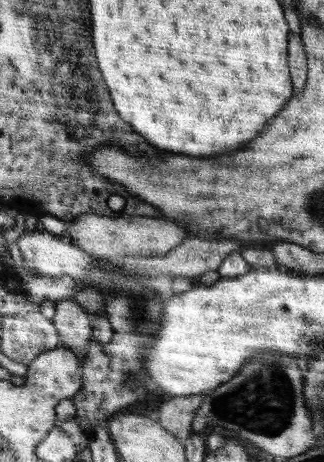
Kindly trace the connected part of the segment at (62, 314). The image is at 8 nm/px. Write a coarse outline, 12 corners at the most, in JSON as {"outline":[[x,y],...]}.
{"outline":[[71,300],[56,304],[59,340],[80,349],[92,336],[91,319]]}

